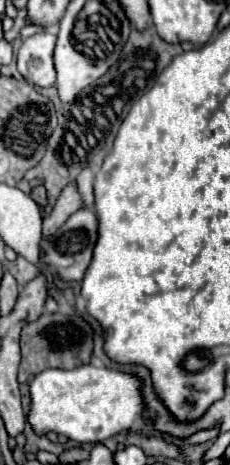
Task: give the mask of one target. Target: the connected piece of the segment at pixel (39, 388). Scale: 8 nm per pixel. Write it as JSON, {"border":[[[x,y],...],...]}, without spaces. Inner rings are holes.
{"border":[[[89,364],[73,370],[49,368],[37,374],[29,384],[31,408],[27,422],[39,436],[55,432],[79,444],[97,444],[131,428],[143,418],[139,390],[141,382],[135,376],[111,368],[93,368]]]}

